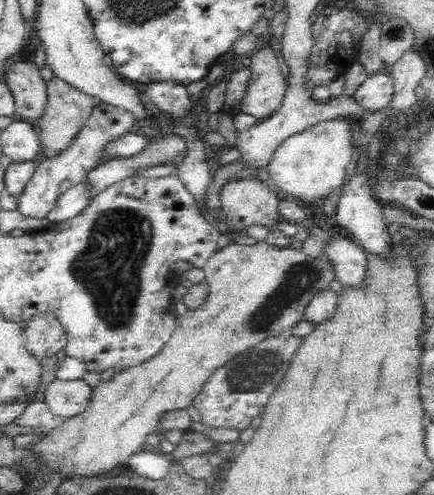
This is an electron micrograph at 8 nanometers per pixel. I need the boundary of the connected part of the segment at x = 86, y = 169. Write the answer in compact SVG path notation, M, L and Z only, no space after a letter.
M97 102L82 130L63 152L50 157L40 157L36 161L36 172L18 197L17 210L26 217L46 220L48 214L55 208L60 194L78 185L78 182L97 168L97 163L103 156L104 146L127 132L135 131L138 122L129 110L121 106Z

